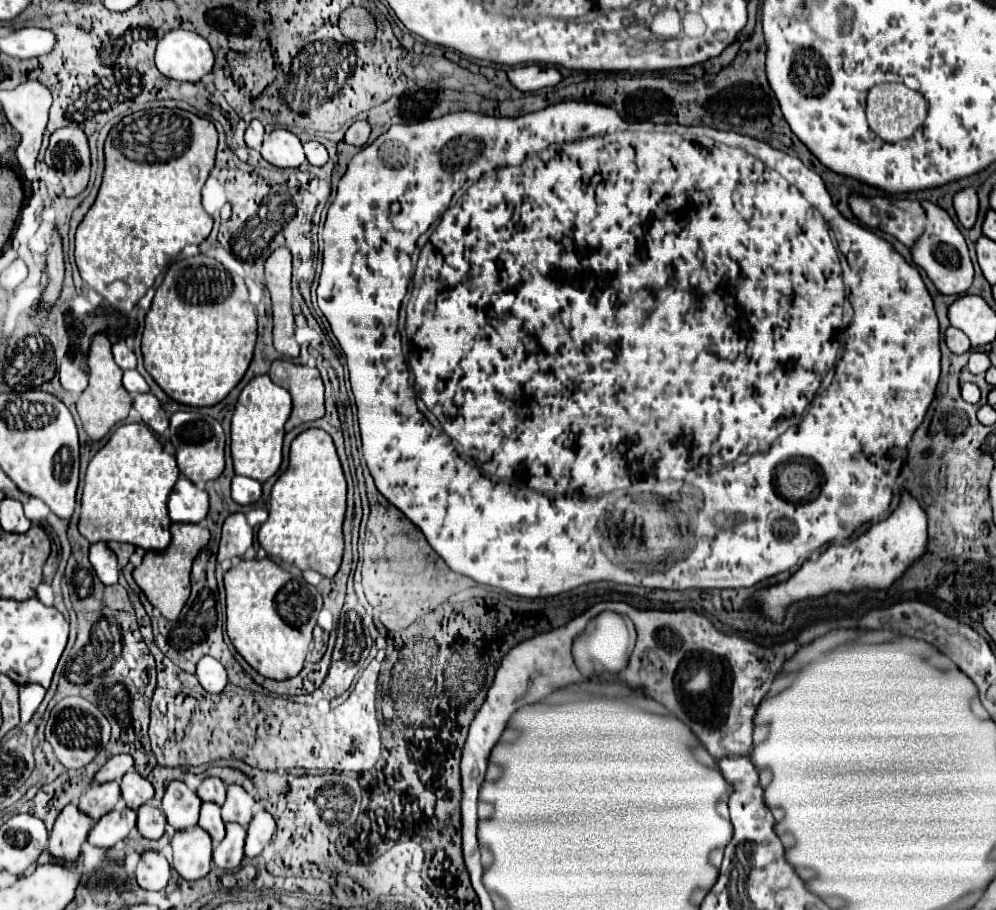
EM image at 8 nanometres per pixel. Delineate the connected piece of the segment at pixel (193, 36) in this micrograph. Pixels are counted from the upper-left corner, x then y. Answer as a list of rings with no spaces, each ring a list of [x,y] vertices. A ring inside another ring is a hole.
[[[190,30],[168,32],[156,48],[156,68],[178,82],[198,82],[214,66],[214,54],[206,38]]]

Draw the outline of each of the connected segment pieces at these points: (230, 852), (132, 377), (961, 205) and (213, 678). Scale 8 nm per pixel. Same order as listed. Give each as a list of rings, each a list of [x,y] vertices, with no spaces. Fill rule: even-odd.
[[[228,822],[224,840],[214,848],[214,864],[220,868],[236,868],[244,858],[246,830],[240,824]]]
[[[126,370],[126,372],[124,372],[124,388],[126,388],[132,396],[150,390],[148,384],[146,384],[146,380],[138,374],[138,370]]]
[[[964,188],[954,196],[954,210],[964,228],[972,228],[978,216],[978,196],[974,188]]]
[[[204,656],[204,658],[198,662],[196,678],[198,678],[200,686],[202,686],[206,692],[212,692],[212,694],[222,692],[224,686],[226,686],[226,670],[224,670],[224,666],[222,666],[218,660],[214,660],[212,656]]]

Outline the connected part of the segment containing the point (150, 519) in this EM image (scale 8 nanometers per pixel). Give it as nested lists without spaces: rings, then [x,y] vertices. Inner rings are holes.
[[[122,424],[110,436],[110,440],[94,454],[88,464],[84,492],[82,492],[82,508],[78,530],[90,542],[128,542],[140,546],[144,550],[166,550],[170,544],[170,516],[168,516],[168,494],[178,480],[176,458],[164,452],[162,444],[156,440],[152,430],[146,424]]]

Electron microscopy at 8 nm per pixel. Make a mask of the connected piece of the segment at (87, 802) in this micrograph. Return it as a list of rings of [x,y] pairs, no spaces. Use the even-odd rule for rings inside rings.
[[[106,782],[106,784],[92,784],[80,798],[78,808],[86,812],[88,816],[100,820],[104,814],[114,810],[114,806],[120,800],[120,788],[118,782]]]

